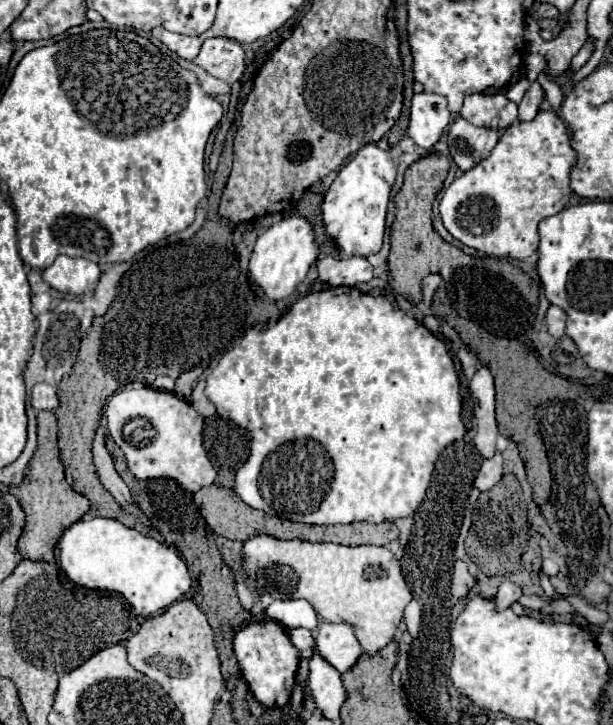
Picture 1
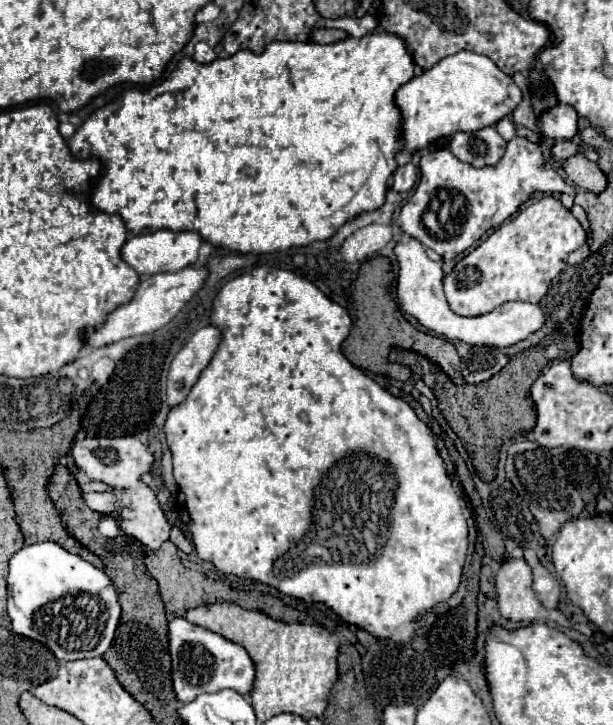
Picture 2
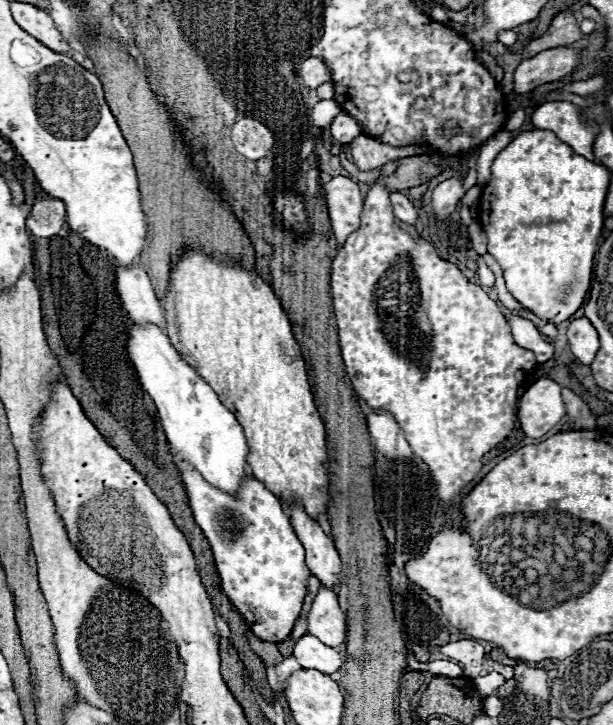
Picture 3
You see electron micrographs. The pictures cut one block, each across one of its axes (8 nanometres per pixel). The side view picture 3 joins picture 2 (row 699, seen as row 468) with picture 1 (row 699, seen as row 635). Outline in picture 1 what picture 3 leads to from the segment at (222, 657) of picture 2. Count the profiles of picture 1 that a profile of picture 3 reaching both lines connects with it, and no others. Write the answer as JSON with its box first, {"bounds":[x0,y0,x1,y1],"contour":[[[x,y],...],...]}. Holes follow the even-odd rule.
{"bounds":[234,620,300,708],"contour":[[[262,620],[242,626],[234,636],[234,654],[248,688],[264,708],[282,708],[288,704],[296,682],[300,652],[292,644],[284,624],[276,620]]]}

